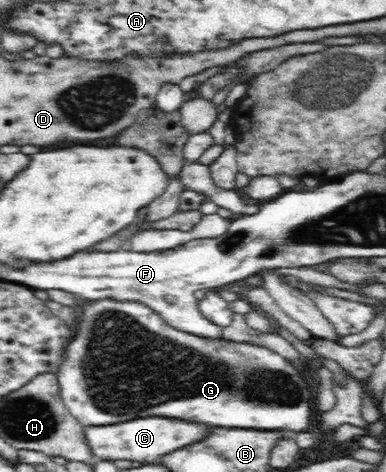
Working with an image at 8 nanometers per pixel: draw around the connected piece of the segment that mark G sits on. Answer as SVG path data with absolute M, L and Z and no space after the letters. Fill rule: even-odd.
M100 298L92 305L82 309L82 321L78 325L78 335L67 343L66 361L63 361L55 373L59 392L66 409L86 427L100 427L110 424L121 424L141 417L170 417L182 418L190 422L204 422L205 425L222 426L224 428L252 428L262 431L288 429L288 431L306 431L312 425L312 411L310 411L310 393L306 383L300 379L298 371L292 369L292 362L268 348L246 342L235 342L220 338L207 339L180 331L168 325L155 311L141 302L114 301L113 298Z

